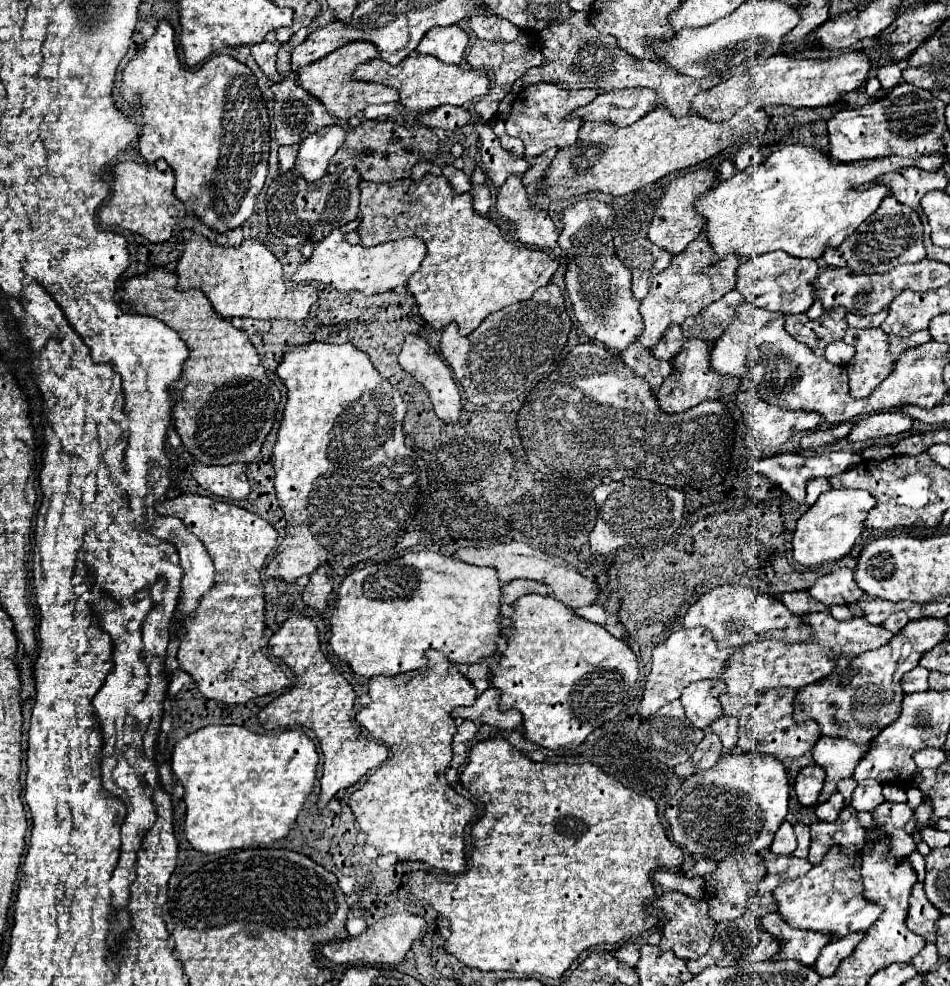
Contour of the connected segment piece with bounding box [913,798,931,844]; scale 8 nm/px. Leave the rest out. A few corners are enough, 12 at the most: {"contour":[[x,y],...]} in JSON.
{"contour":[[923,800],[915,810],[913,840],[919,844],[921,828],[931,820],[931,800]]}

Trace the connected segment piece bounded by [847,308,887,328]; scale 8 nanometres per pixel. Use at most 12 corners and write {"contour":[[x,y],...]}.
{"contour":[[887,308],[875,316],[847,314],[851,328],[881,326],[887,318]]}

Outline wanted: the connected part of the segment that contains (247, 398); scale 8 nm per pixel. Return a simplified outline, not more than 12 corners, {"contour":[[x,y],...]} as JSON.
{"contour":[[153,268],[123,300],[189,346],[175,430],[207,466],[261,460],[281,392],[245,330]]}

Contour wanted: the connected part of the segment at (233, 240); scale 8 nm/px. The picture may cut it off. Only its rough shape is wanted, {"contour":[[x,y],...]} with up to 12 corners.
{"contour":[[241,228],[215,232],[223,246],[237,246],[243,240]]}

